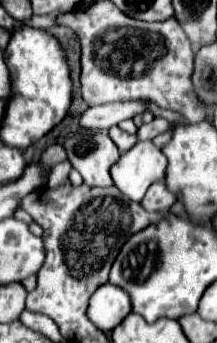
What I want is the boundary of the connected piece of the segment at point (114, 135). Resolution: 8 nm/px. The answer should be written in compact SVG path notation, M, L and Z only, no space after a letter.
M111 127L111 129L109 129L109 137L113 139L113 143L117 145L117 149L119 149L121 155L127 153L127 151L137 143L137 137L135 137L135 135L129 135L129 133L121 131L119 127Z

